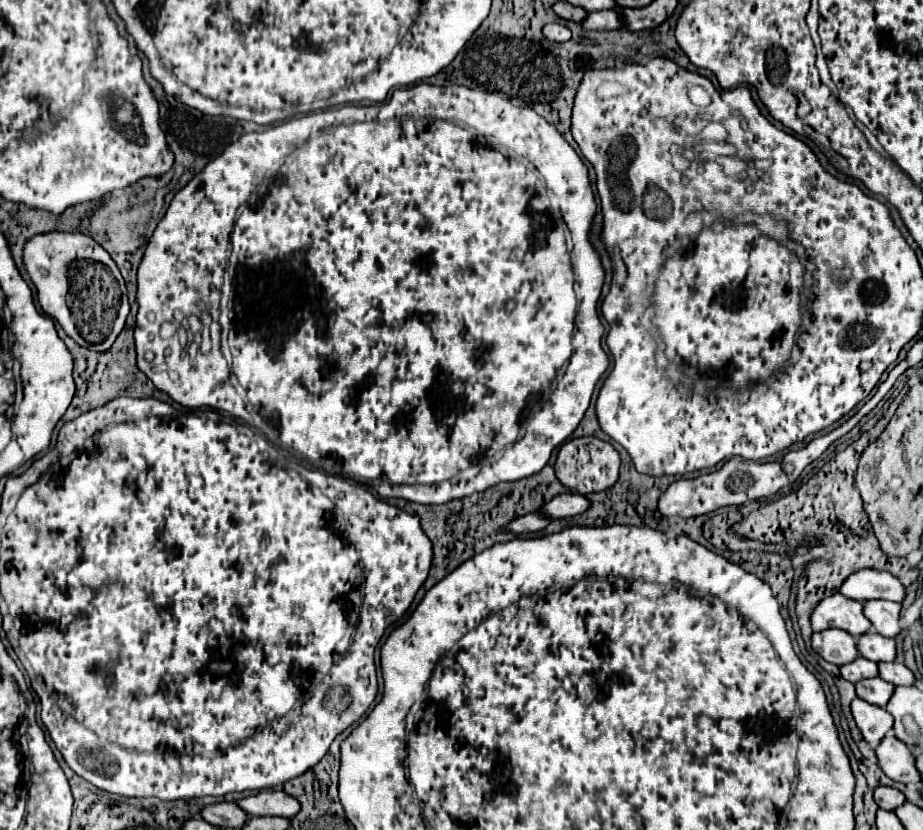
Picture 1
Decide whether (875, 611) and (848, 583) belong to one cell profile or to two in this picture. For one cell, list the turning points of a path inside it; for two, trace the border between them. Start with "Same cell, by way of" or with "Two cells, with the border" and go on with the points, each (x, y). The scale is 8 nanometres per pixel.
Two cells, with the border (862, 603), (864, 601), (874, 599), (888, 600), (891, 602), (901, 603)

